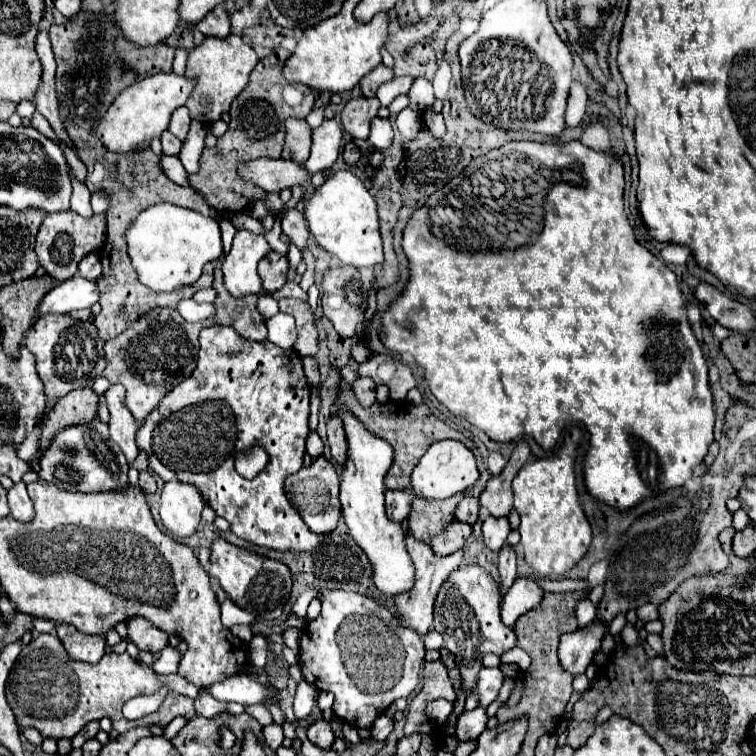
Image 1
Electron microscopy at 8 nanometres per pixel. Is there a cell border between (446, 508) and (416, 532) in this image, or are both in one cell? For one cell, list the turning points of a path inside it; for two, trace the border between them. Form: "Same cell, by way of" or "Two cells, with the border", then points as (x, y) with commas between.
Same cell, by way of (437, 503)

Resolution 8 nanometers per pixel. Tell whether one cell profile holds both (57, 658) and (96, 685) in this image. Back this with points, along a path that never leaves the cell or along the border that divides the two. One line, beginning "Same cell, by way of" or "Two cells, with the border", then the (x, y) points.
Same cell, by way of (80, 670)

